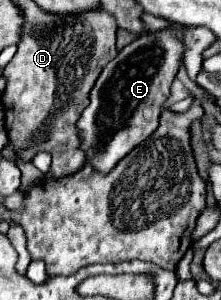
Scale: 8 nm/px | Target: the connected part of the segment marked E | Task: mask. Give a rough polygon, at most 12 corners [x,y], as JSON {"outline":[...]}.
{"outline":[[183,25],[105,65],[77,129],[109,173],[159,125]]}

